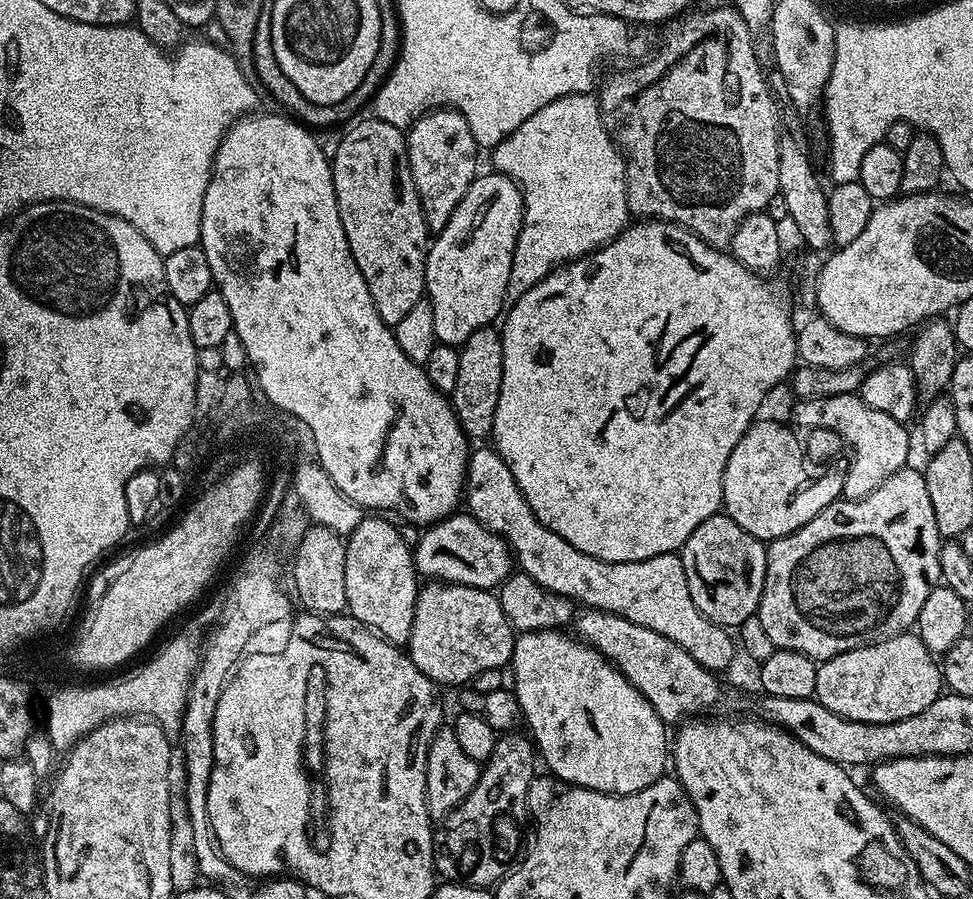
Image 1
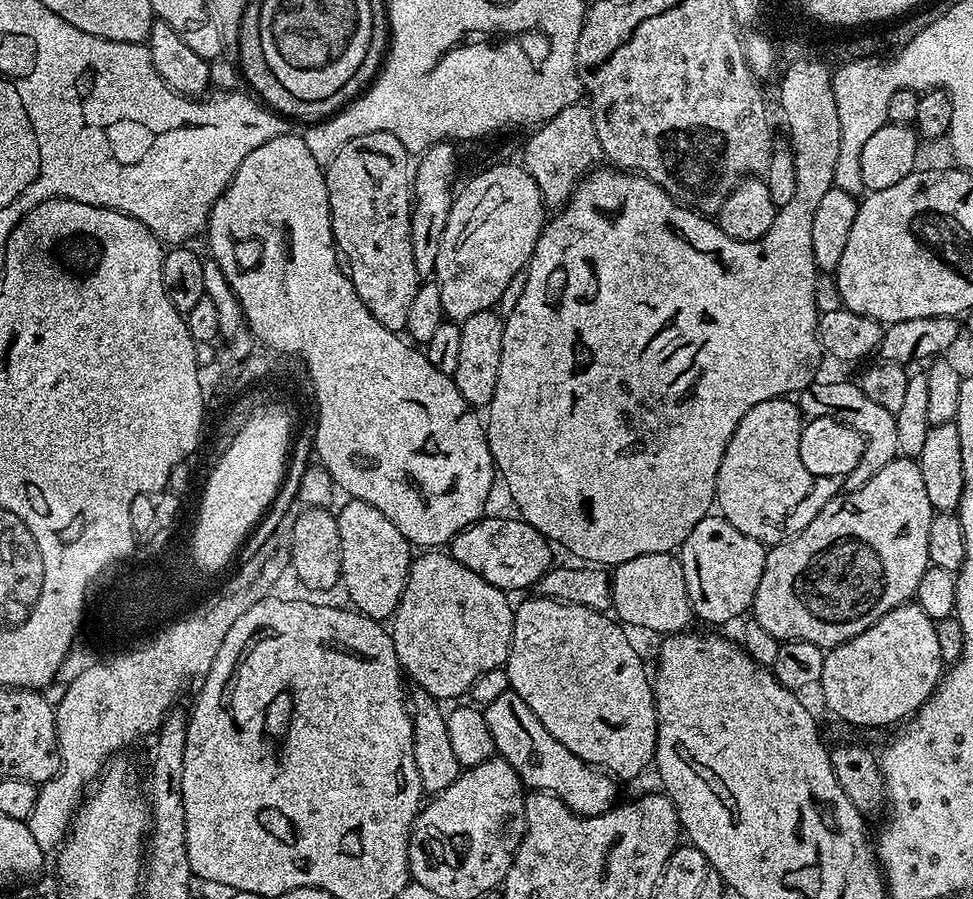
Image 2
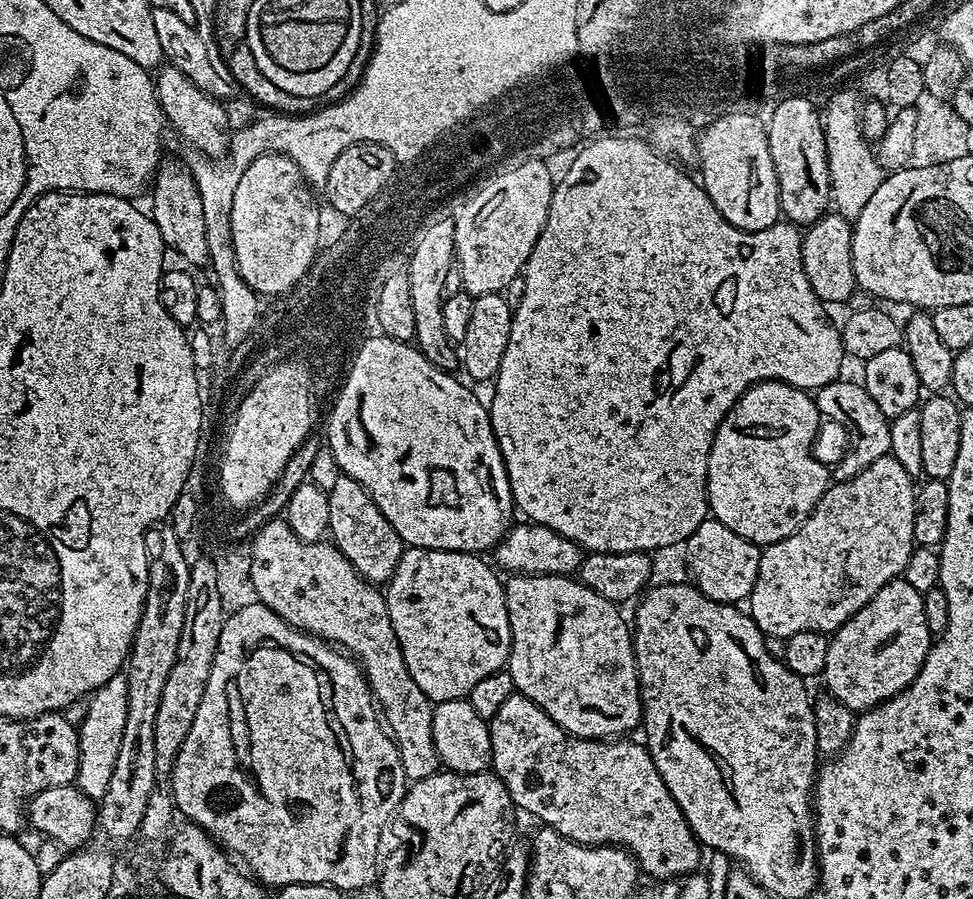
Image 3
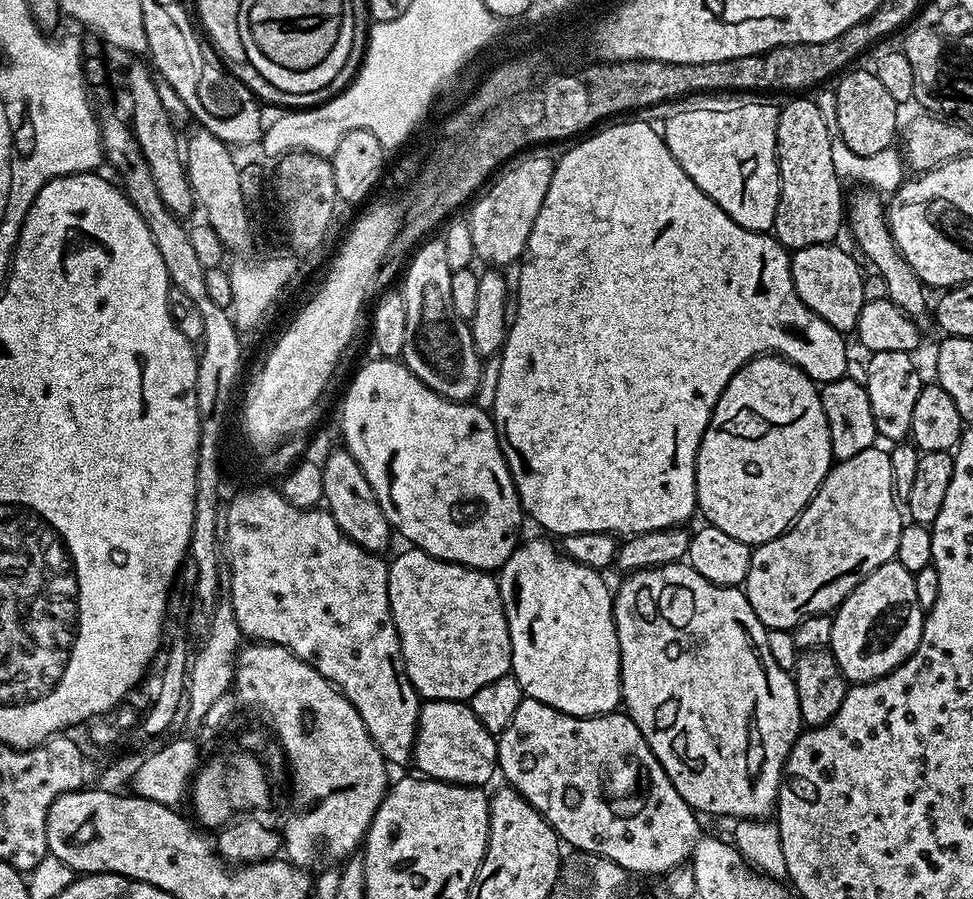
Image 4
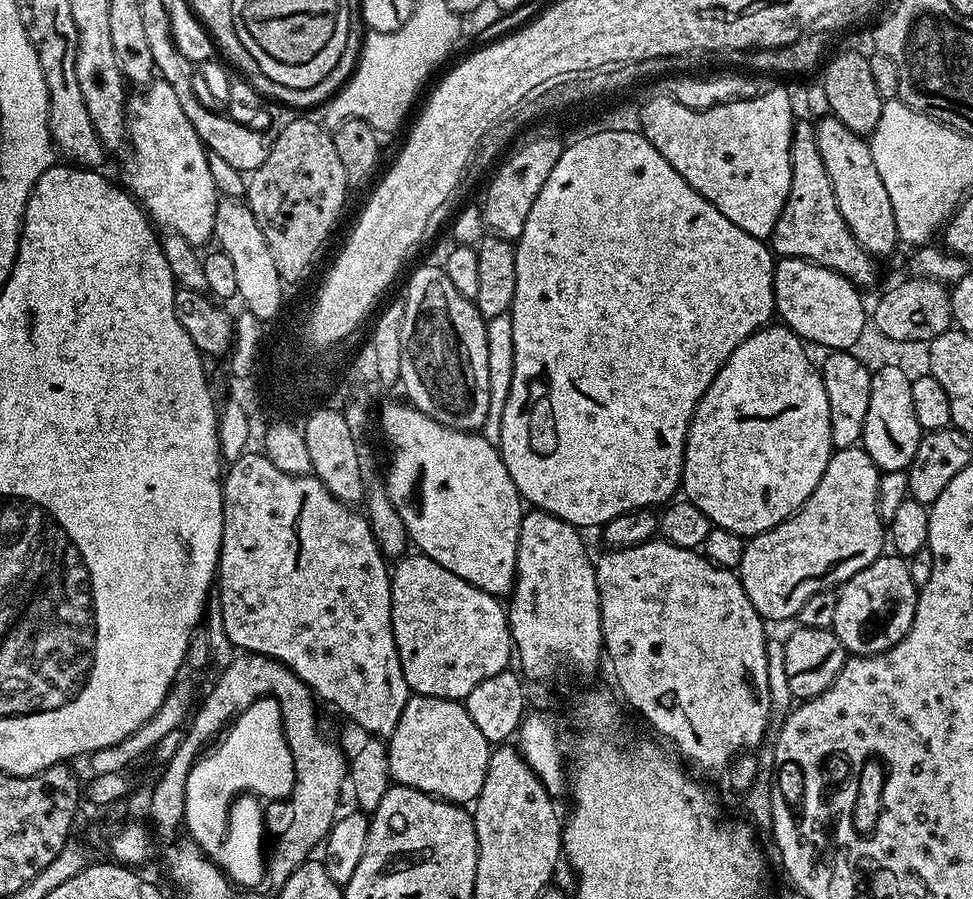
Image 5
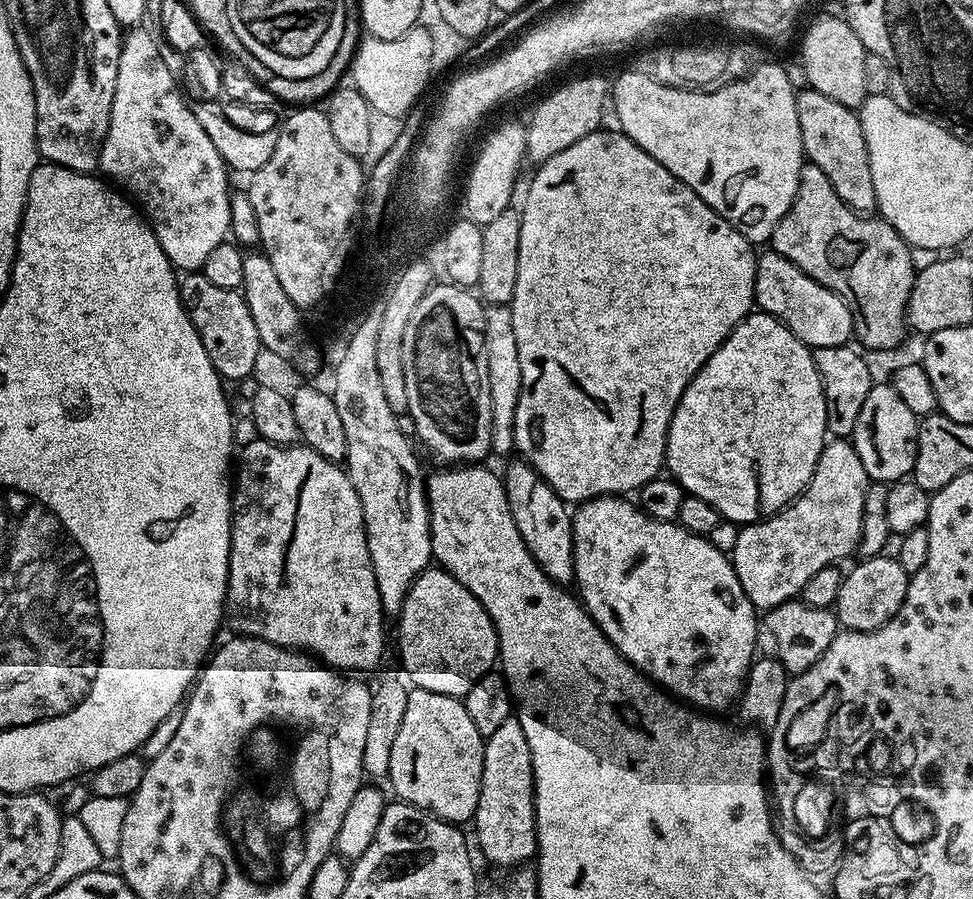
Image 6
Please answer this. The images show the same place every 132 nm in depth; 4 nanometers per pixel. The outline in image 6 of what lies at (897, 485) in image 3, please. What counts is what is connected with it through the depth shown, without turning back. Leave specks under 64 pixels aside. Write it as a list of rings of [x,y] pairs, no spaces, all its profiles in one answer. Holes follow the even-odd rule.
[[[829,439],[804,491],[781,512],[775,512],[772,516],[740,528],[738,542],[734,542],[730,559],[738,574],[738,582],[742,582],[742,590],[746,598],[750,598],[753,608],[767,610],[787,600],[797,599],[806,582],[810,582],[810,578],[814,578],[818,570],[831,564],[839,565],[840,560],[857,551],[862,534],[862,502],[866,502],[869,483],[866,470],[862,466],[862,458],[858,458],[858,450],[852,445],[851,439]]]

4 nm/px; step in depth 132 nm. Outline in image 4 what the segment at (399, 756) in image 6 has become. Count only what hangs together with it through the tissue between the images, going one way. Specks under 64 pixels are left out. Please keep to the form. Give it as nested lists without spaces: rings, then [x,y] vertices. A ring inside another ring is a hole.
[[[424,700],[416,727],[416,745],[412,751],[414,768],[421,777],[445,780],[447,784],[488,786],[498,772],[497,737],[478,722],[467,703],[458,700]]]

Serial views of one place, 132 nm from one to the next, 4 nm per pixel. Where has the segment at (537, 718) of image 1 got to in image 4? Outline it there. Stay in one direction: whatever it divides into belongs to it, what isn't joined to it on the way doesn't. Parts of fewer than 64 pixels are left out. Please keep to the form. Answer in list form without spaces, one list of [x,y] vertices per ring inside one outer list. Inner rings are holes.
[[[548,540],[517,543],[510,558],[498,569],[500,597],[512,647],[510,675],[522,686],[525,697],[537,700],[562,714],[571,716],[604,716],[621,707],[620,647],[612,613],[613,589],[601,573],[582,566],[564,555]]]

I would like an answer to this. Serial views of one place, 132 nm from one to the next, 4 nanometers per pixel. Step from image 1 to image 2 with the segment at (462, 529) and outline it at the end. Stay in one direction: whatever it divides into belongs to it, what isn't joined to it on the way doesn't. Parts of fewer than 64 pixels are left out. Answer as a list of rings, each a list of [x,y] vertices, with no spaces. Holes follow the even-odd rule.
[[[485,515],[462,530],[450,542],[450,555],[466,570],[474,570],[478,578],[486,578],[490,586],[501,588],[506,594],[531,589],[553,567],[553,545],[534,526],[525,520],[508,516]]]

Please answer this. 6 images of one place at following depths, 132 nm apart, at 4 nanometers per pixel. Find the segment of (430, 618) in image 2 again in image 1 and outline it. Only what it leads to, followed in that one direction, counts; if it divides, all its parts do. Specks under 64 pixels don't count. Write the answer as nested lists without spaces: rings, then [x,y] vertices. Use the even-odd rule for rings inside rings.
[[[428,582],[416,595],[414,622],[406,645],[408,657],[438,686],[467,685],[482,670],[503,669],[511,661],[516,636],[506,614],[502,614],[500,597],[486,588],[461,584]]]

